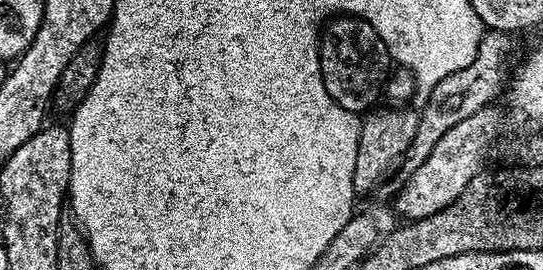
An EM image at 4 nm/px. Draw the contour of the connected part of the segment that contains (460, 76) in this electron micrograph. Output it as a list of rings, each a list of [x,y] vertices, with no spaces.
[[[484,32],[481,47],[477,51],[477,59],[473,59],[473,63],[469,63],[469,67],[461,67],[461,71],[453,71],[453,75],[441,79],[441,83],[437,83],[437,87],[433,87],[431,94],[422,102],[423,109],[421,108],[419,113],[417,135],[413,139],[413,143],[409,143],[407,156],[399,162],[394,170],[393,177],[396,177],[397,181],[384,180],[377,190],[380,202],[387,203],[394,198],[401,188],[400,183],[407,181],[409,175],[413,175],[413,171],[417,171],[417,167],[421,167],[421,163],[425,163],[425,159],[429,159],[429,154],[433,152],[433,147],[437,147],[437,143],[441,140],[441,135],[445,135],[445,131],[457,127],[457,123],[462,123],[464,119],[477,115],[477,111],[481,111],[496,100],[494,97],[502,89],[504,92],[509,81],[509,69],[507,73],[506,61],[507,57],[511,57],[515,53],[514,39],[516,38],[510,32]]]

